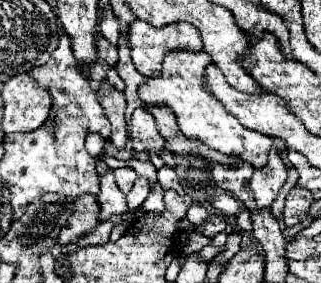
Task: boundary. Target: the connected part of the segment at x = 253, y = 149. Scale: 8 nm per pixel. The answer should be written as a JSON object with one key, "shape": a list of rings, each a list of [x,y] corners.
{"shape":[[[169,51],[163,59],[161,75],[147,77],[147,81],[139,87],[139,99],[147,107],[169,107],[179,123],[179,129],[185,137],[199,139],[209,149],[227,155],[239,155],[243,161],[251,163],[253,167],[263,167],[267,163],[269,149],[273,147],[271,137],[261,135],[257,131],[245,129],[231,113],[225,111],[223,103],[219,103],[213,95],[209,95],[203,85],[205,65],[209,63],[209,55],[203,51]]]}

